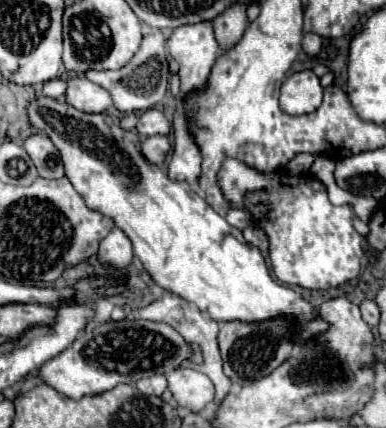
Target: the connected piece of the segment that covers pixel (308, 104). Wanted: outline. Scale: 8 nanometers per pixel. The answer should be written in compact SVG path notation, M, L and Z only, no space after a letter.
M312 70L294 72L280 88L280 108L286 114L314 112L322 104L322 86Z

